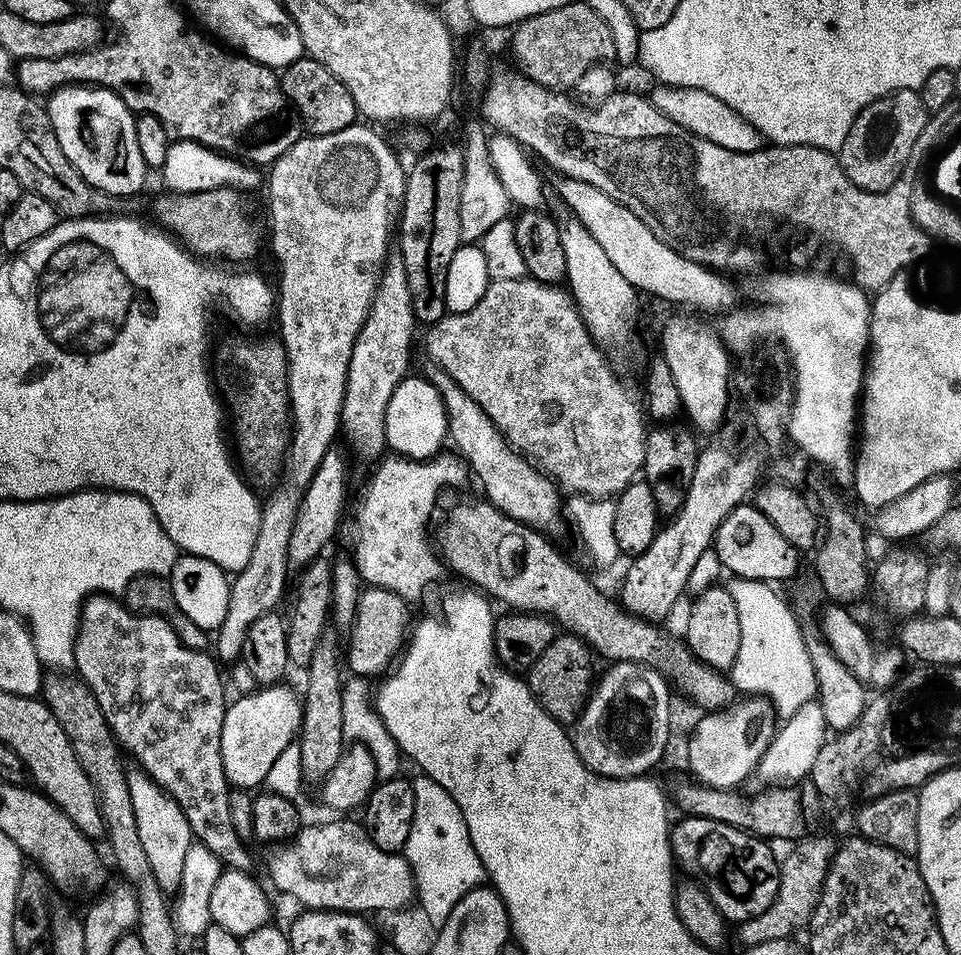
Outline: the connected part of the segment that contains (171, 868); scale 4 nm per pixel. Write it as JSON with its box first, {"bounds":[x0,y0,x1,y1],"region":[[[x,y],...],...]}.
{"bounds":[108,736,194,891],"region":[[[109,736],[108,744],[113,744],[112,760],[116,760],[116,768],[124,768],[120,772],[120,780],[127,780],[138,838],[140,838],[146,856],[148,856],[150,868],[163,891],[177,891],[184,869],[184,859],[194,843],[189,820],[186,818],[185,812],[181,810],[180,804],[172,796],[169,796],[143,768],[136,764],[126,768],[115,736]]]}

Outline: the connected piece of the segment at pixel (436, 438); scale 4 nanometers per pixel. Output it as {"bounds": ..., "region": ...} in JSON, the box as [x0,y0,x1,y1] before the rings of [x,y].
{"bounds":[384,376,448,461],"region":[[[411,376],[404,377],[388,399],[384,415],[384,438],[391,451],[424,461],[440,450],[438,448],[444,436],[447,437],[448,416],[441,395],[432,382],[427,377]]]}

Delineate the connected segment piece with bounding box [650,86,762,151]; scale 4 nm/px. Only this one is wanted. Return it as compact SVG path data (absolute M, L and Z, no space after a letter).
M656 86L650 93L652 105L672 122L678 122L685 130L696 134L699 138L709 139L710 142L718 142L718 146L724 146L728 150L757 151L762 147L760 131L750 126L730 106L712 94L706 94L701 88L674 88L671 86Z

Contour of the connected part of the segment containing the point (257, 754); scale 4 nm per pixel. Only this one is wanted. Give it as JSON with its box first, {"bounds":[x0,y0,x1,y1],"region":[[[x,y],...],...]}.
{"bounds":[222,684,303,790],"region":[[[286,684],[267,685],[236,700],[227,705],[222,722],[224,777],[235,789],[252,790],[265,781],[276,758],[299,735],[303,703]]]}

